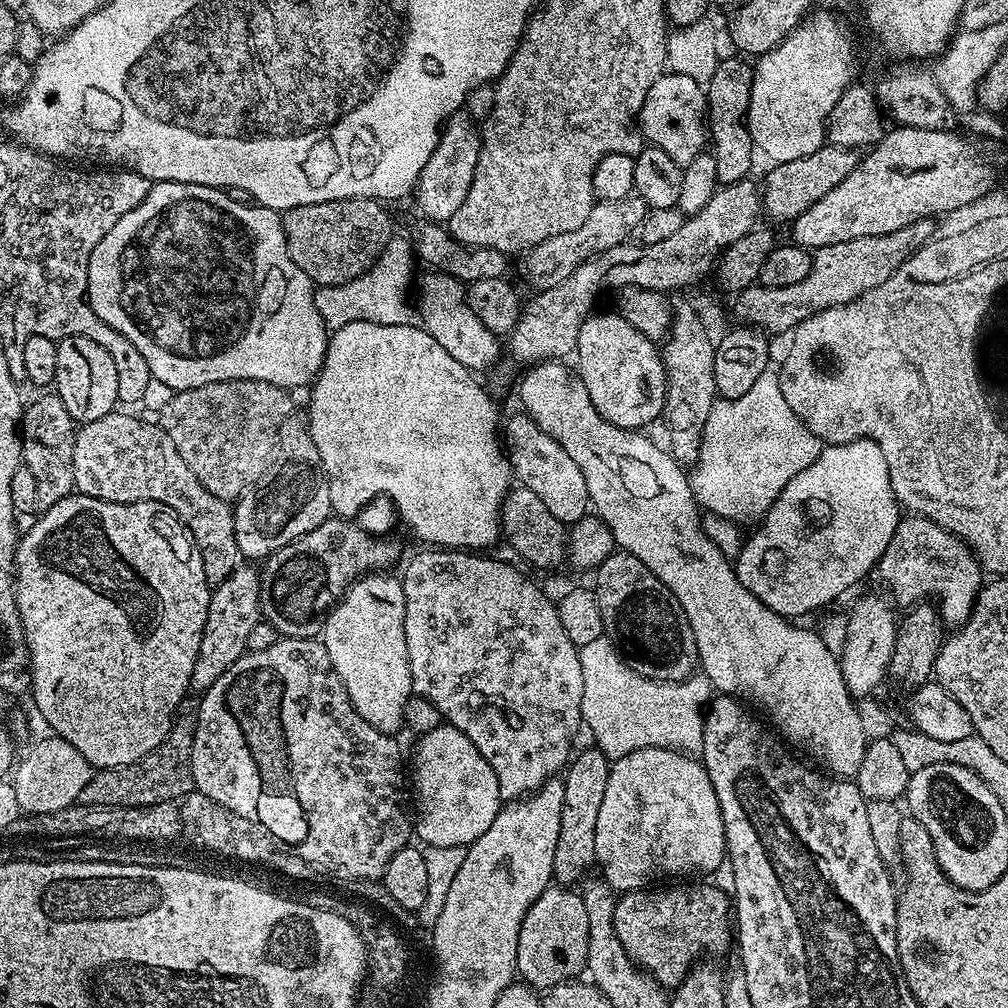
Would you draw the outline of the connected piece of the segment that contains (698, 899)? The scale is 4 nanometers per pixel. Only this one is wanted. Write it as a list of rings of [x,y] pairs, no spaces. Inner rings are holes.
[[[676,882],[673,888],[649,886],[625,892],[614,906],[614,934],[632,961],[665,989],[675,989],[707,952],[724,952],[734,944],[734,904],[715,884]]]

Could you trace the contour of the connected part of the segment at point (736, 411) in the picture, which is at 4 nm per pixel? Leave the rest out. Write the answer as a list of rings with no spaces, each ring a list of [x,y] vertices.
[[[770,366],[762,370],[746,394],[733,400],[717,398],[714,402],[710,418],[706,418],[706,426],[702,430],[700,453],[690,468],[688,484],[692,488],[692,497],[705,513],[713,512],[736,524],[747,526],[751,520],[759,521],[768,513],[778,494],[782,494],[786,482],[790,482],[794,474],[802,474],[802,470],[806,470],[806,466],[818,458],[821,447],[821,440],[800,421],[794,410],[790,410],[782,394],[779,371]]]

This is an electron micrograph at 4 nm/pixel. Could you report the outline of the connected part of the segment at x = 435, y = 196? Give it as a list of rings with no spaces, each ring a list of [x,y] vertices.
[[[461,110],[452,113],[444,122],[440,141],[430,154],[430,162],[422,166],[422,174],[416,183],[414,201],[425,212],[429,221],[447,222],[458,211],[458,206],[466,202],[466,190],[474,178],[474,166],[478,166],[478,154],[482,143],[482,132],[477,121]]]

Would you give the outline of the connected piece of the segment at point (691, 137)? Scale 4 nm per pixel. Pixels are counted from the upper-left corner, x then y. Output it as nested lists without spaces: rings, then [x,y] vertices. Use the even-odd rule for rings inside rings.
[[[668,70],[658,78],[658,82],[654,82],[654,86],[650,86],[650,94],[646,94],[646,102],[642,102],[638,117],[640,132],[651,147],[666,150],[676,164],[683,166],[694,162],[709,143],[707,110],[705,85],[694,82],[694,78],[686,78],[686,74]]]

